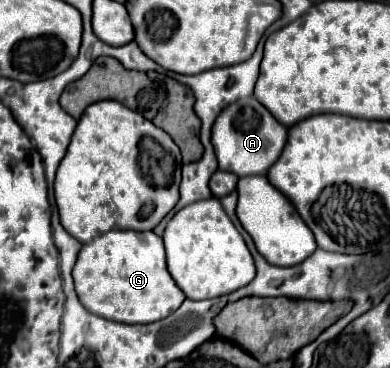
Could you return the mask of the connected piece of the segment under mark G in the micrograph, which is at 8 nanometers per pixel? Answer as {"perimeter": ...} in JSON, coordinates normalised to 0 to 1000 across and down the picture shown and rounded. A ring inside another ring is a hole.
{"perimeter":[[[285,628],[213,666],[192,715],[192,791],[223,845],[305,878],[392,878],[464,834],[474,796],[423,726],[418,649],[392,628]]]}

